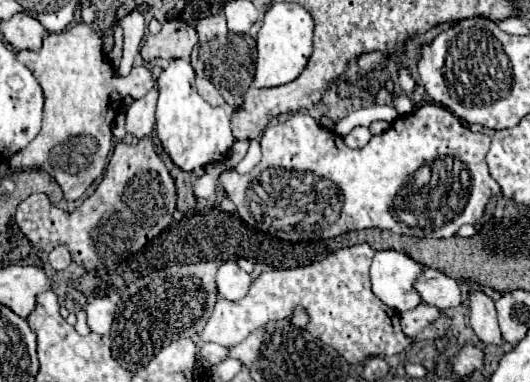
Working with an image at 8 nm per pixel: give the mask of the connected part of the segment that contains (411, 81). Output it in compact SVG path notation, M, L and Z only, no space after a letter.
M404 66L399 70L398 83L402 91L405 92L407 96L411 96L411 94L413 94L413 90L415 90L415 86L417 86L417 82L415 82L415 78L413 78L411 70Z

